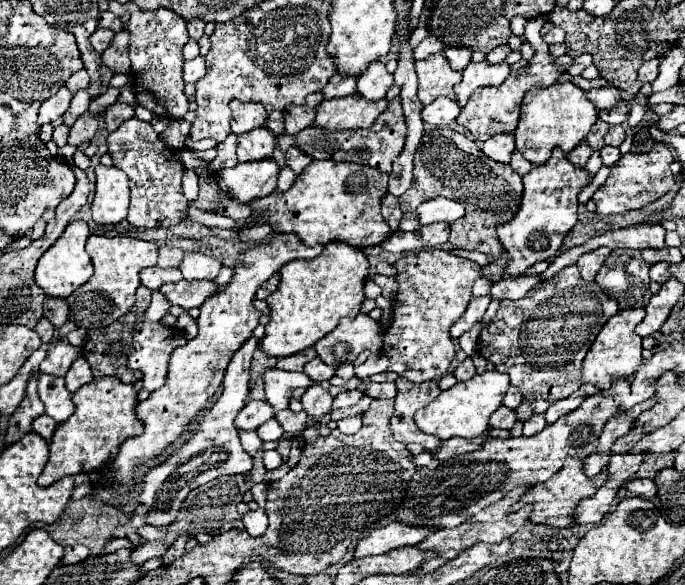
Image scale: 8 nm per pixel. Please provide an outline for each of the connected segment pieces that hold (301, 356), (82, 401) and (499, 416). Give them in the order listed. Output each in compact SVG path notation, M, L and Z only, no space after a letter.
M310 347L310 349L304 349L300 353L294 353L290 357L282 357L278 359L276 363L276 369L282 369L282 371L302 371L302 367L316 357L316 351Z
M102 377L98 381L92 381L88 385L82 385L74 395L74 405L76 411L72 413L72 417L64 423L60 423L52 435L50 441L50 459L42 469L42 475L38 477L38 485L40 487L48 487L54 481L66 477L66 475L76 475L76 473L84 473L84 471L94 471L100 465L108 463L110 459L116 457L118 447L128 439L128 437L136 437L142 433L142 425L134 415L134 407L138 405L138 393L134 389L132 383L122 383L118 377Z
M504 405L500 409L496 409L496 413L492 413L492 417L490 417L492 429L512 429L514 423L516 423L516 413Z

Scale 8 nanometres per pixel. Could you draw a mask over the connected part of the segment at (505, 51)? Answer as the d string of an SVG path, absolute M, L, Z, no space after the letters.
M502 45L502 47L496 47L494 51L490 51L486 55L486 59L488 59L488 63L502 63L508 55L510 55L510 47L508 45Z

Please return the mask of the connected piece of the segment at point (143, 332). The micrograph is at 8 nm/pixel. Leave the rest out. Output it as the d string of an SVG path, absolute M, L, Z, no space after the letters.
M154 291L152 293L152 323L138 323L136 329L134 329L134 347L132 351L128 353L128 367L130 369L140 369L142 371L142 381L144 381L144 387L148 391L154 391L158 387L164 385L164 377L166 377L166 371L168 371L168 359L172 355L172 351L180 345L186 343L186 337L180 329L172 329L172 327L164 327L160 325L160 317L166 315L170 309L170 301L164 297L164 293L158 293Z

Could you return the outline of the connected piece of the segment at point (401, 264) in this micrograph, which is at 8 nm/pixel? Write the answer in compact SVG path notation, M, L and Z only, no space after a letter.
M444 249L409 252L396 261L398 291L392 301L394 317L384 331L382 351L390 359L390 371L412 383L438 381L448 373L456 357L450 327L464 315L472 285L478 279L478 263L456 257Z

